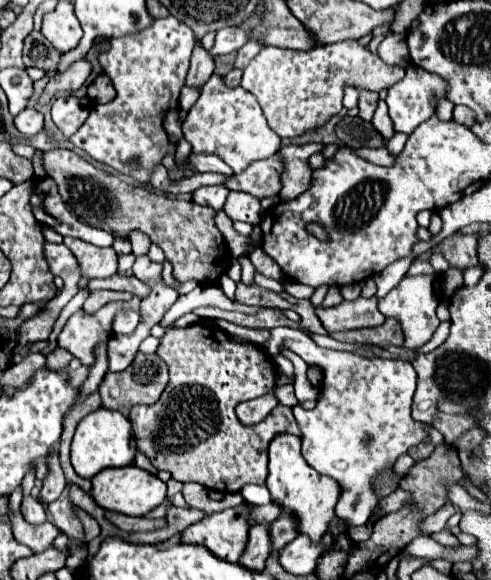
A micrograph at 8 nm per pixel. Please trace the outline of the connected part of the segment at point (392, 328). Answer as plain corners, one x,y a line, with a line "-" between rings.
387,317
383,325
371,327
371,329
355,329
355,331
343,331
343,333
331,333
333,339
343,341
343,343
367,343
367,345
403,345
403,331
401,325
393,319

